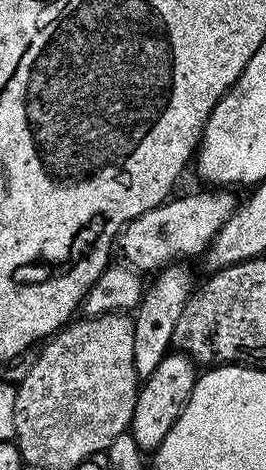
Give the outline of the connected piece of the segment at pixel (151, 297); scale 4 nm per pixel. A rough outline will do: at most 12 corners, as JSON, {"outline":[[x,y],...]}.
{"outline":[[188,265],[156,271],[135,309],[135,372],[144,380],[173,346],[195,289]]}

